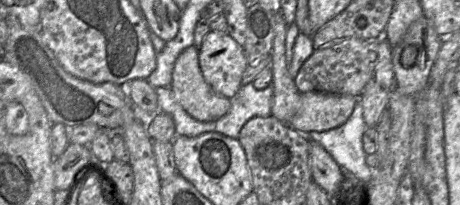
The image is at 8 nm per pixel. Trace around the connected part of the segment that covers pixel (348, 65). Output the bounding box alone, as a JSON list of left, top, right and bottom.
[294,38,374,97]

